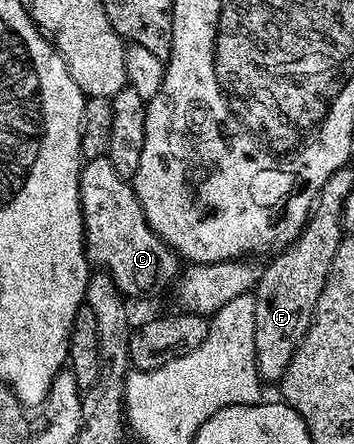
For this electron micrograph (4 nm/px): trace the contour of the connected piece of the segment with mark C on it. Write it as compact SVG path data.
M107 156L83 161L80 170L80 209L84 219L84 242L89 261L97 269L106 270L125 297L156 296L176 280L182 268L181 257L146 222L146 214L138 202L136 191L130 187L129 181L120 177L118 170L114 170Z

